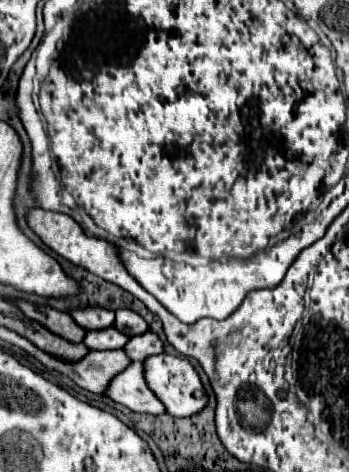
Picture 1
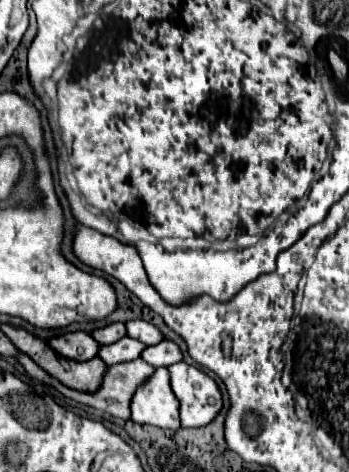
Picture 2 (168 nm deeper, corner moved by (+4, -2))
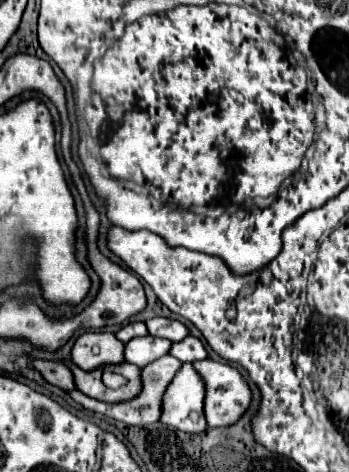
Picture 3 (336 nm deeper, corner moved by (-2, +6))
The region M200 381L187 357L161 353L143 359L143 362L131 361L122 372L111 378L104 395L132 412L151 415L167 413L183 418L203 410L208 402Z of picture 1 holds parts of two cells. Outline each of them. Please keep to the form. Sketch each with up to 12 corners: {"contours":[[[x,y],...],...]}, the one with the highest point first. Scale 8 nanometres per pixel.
{"contours":[[[187,357],[143,359],[143,379],[167,414],[187,417],[208,402]],[[131,361],[104,395],[132,412],[166,413]]]}

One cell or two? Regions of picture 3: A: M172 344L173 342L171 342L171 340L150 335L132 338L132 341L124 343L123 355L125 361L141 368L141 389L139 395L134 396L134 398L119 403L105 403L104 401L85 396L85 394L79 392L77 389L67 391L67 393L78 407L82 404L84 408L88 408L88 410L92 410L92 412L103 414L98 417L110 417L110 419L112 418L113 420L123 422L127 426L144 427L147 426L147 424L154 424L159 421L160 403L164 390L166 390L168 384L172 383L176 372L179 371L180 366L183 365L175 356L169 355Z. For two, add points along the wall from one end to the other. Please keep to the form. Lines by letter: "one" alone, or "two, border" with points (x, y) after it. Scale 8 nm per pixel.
A: two, border (168, 355), (164, 354), (146, 363), (141, 368)

